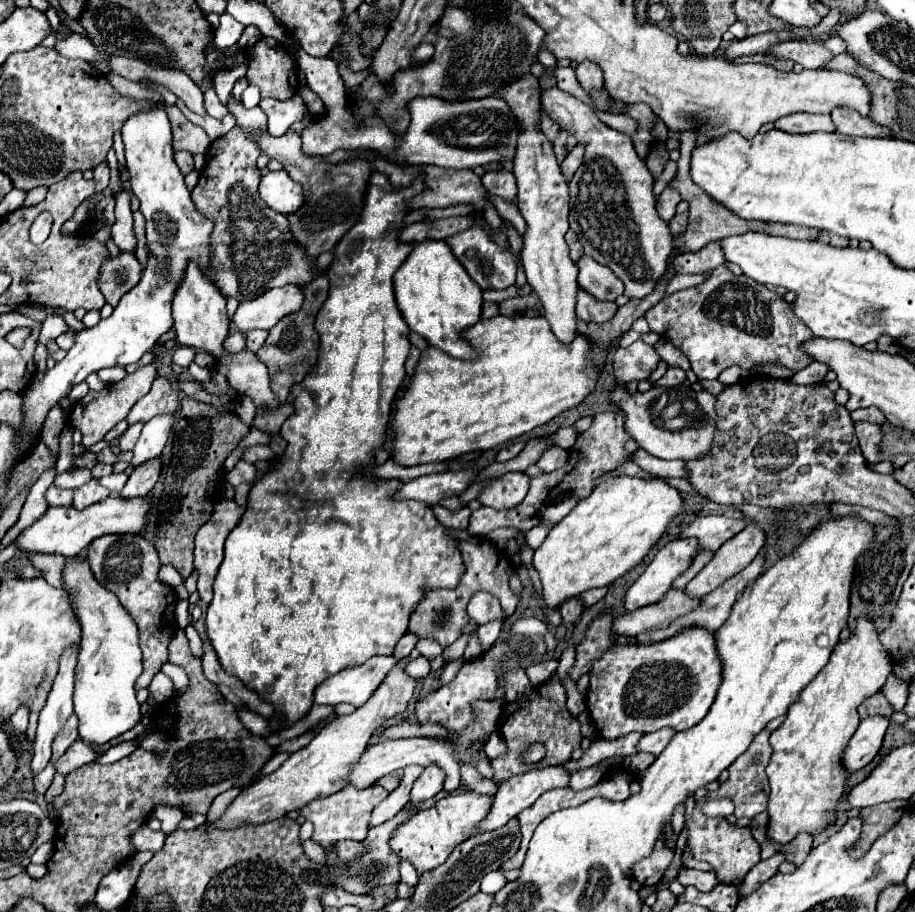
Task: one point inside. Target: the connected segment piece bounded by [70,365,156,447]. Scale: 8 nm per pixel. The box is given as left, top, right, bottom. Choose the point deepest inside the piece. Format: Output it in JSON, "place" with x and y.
{"place":[97,413]}

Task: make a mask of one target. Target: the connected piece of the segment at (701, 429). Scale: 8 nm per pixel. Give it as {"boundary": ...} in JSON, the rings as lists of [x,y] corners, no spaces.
{"boundary":[[[614,383],[610,391],[610,403],[620,411],[624,409],[624,427],[638,441],[642,449],[660,459],[692,461],[700,459],[712,447],[714,437],[714,395],[708,391],[694,391],[688,383],[676,387],[652,387],[646,393],[628,393],[626,387]]]}

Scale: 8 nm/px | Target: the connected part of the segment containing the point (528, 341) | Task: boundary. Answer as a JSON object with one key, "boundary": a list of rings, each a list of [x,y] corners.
{"boundary":[[[496,315],[492,319],[482,319],[476,325],[462,331],[462,337],[478,353],[476,361],[462,361],[448,357],[448,353],[438,347],[426,347],[420,355],[416,371],[396,403],[392,417],[394,445],[392,461],[402,467],[448,461],[470,451],[486,451],[494,445],[506,443],[522,433],[544,425],[552,417],[576,407],[596,385],[600,371],[588,363],[588,339],[576,335],[572,345],[562,345],[550,331],[546,319],[540,317],[504,317]]]}

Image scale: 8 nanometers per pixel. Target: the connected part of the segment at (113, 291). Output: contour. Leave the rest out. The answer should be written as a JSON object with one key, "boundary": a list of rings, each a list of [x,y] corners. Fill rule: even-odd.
{"boundary":[[[122,251],[116,257],[108,257],[108,263],[100,269],[98,287],[102,287],[102,293],[112,307],[116,307],[120,297],[140,281],[140,271],[142,265],[138,263],[134,251]]]}

